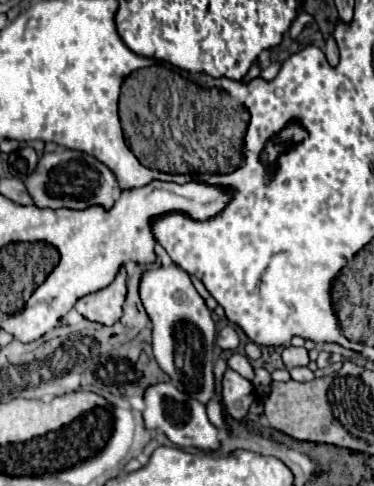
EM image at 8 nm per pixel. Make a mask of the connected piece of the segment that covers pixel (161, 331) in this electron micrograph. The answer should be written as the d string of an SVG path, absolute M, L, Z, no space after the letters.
M160 266L148 270L140 282L140 298L154 324L152 350L156 362L180 392L196 398L206 406L216 394L216 378L212 374L212 346L216 338L216 326L202 296L194 290L190 276L178 266Z

